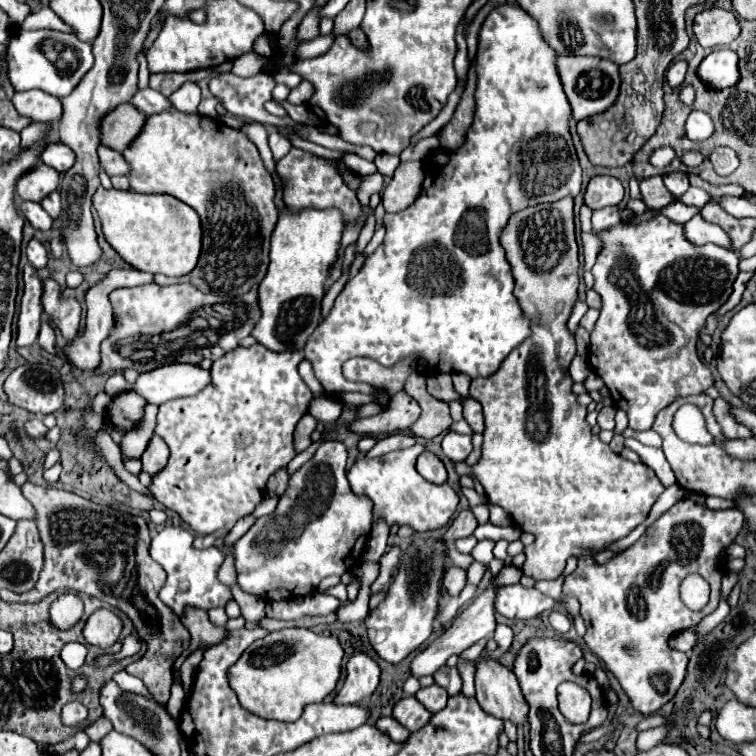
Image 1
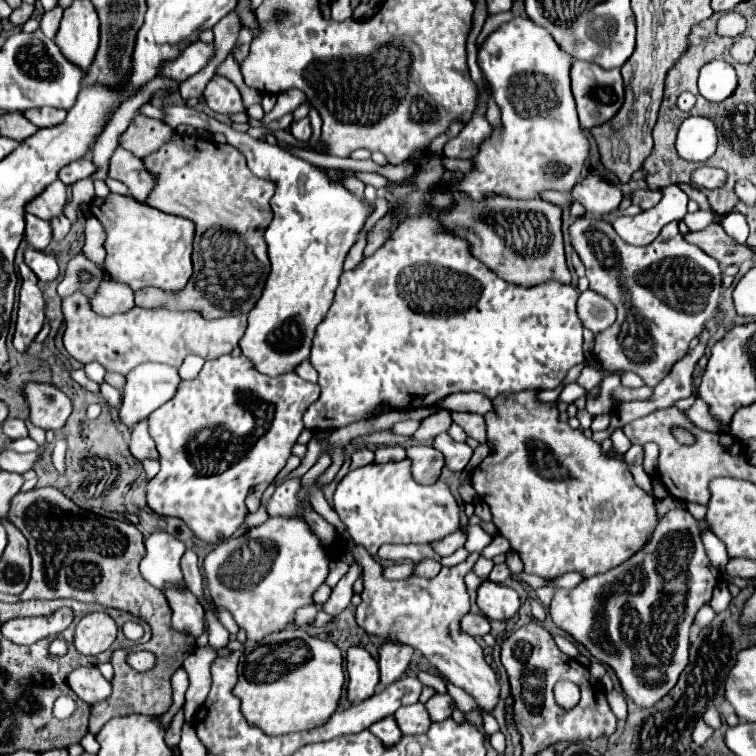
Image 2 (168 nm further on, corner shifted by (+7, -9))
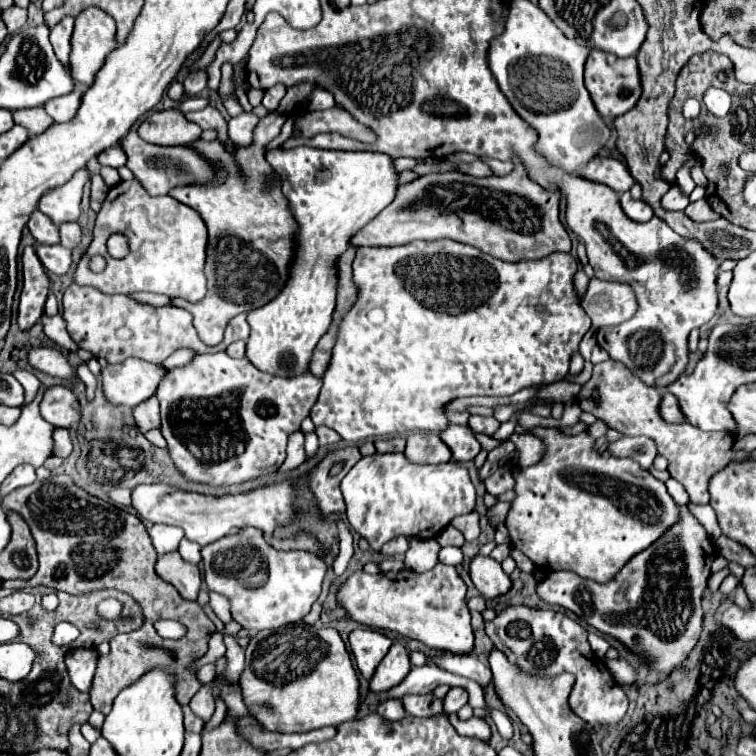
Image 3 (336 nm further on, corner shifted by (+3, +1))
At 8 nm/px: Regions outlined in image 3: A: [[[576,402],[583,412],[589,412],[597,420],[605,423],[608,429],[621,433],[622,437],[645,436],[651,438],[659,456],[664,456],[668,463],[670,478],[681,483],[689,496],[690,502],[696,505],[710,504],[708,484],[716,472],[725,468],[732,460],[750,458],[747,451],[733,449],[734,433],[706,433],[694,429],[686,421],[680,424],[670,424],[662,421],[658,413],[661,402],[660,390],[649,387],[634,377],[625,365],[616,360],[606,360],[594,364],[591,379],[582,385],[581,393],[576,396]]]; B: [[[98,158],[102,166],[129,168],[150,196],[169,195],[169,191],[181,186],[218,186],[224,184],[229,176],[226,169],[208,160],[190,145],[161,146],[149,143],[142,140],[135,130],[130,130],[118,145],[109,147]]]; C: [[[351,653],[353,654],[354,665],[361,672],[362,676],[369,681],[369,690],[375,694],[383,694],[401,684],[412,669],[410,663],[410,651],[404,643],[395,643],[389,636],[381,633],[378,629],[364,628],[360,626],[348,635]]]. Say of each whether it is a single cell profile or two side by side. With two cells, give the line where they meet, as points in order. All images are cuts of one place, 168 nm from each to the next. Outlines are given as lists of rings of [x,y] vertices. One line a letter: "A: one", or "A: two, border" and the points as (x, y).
A: one
B: two, border (119, 143), (127, 155), (126, 165)
C: two, border (394, 642), (376, 665), (369, 681)

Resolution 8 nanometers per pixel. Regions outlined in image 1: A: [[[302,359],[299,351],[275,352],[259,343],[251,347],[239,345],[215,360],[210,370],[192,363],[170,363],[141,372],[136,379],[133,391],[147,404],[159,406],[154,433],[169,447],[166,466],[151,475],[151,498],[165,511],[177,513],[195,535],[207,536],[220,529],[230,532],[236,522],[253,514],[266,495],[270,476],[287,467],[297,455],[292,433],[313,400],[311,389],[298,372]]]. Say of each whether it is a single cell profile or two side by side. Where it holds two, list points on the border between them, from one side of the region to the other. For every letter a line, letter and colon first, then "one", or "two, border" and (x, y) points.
A: two, border (209, 370), (209, 382), (197, 393), (172, 398), (162, 402), (159, 406)

